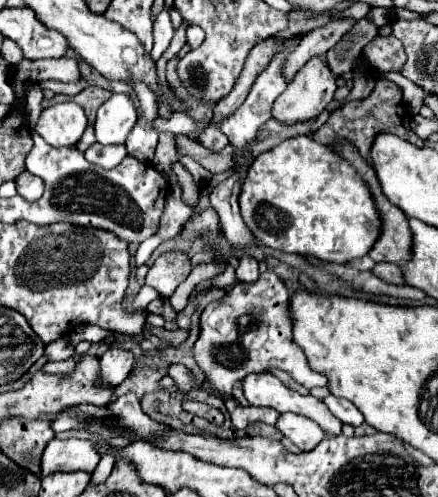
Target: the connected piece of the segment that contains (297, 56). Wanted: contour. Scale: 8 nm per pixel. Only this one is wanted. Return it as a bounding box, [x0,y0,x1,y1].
[282,19,354,83]

